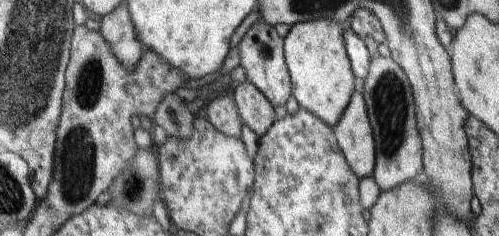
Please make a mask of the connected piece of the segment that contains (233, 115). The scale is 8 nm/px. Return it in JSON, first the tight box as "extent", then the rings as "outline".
{"extent":[207,96,242,139],"outline":[[[218,96],[207,106],[207,119],[225,135],[241,139],[242,120],[237,111],[237,104],[229,96]]]}

